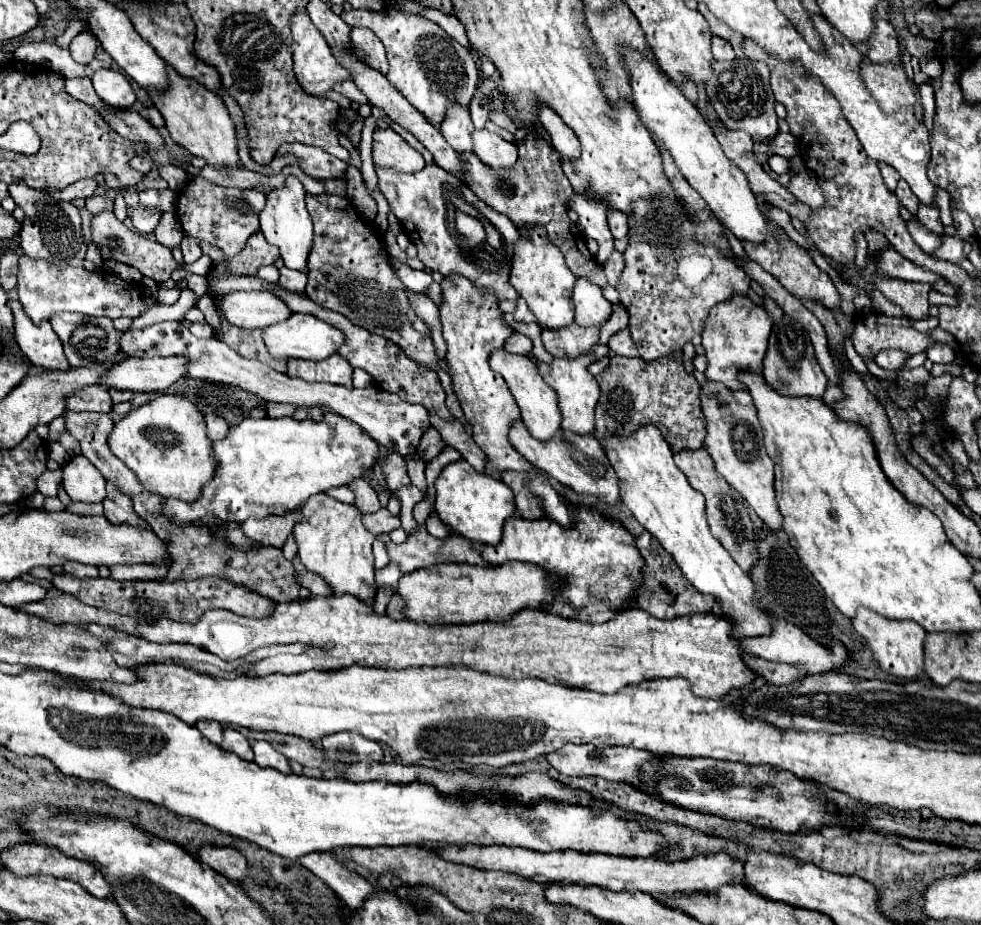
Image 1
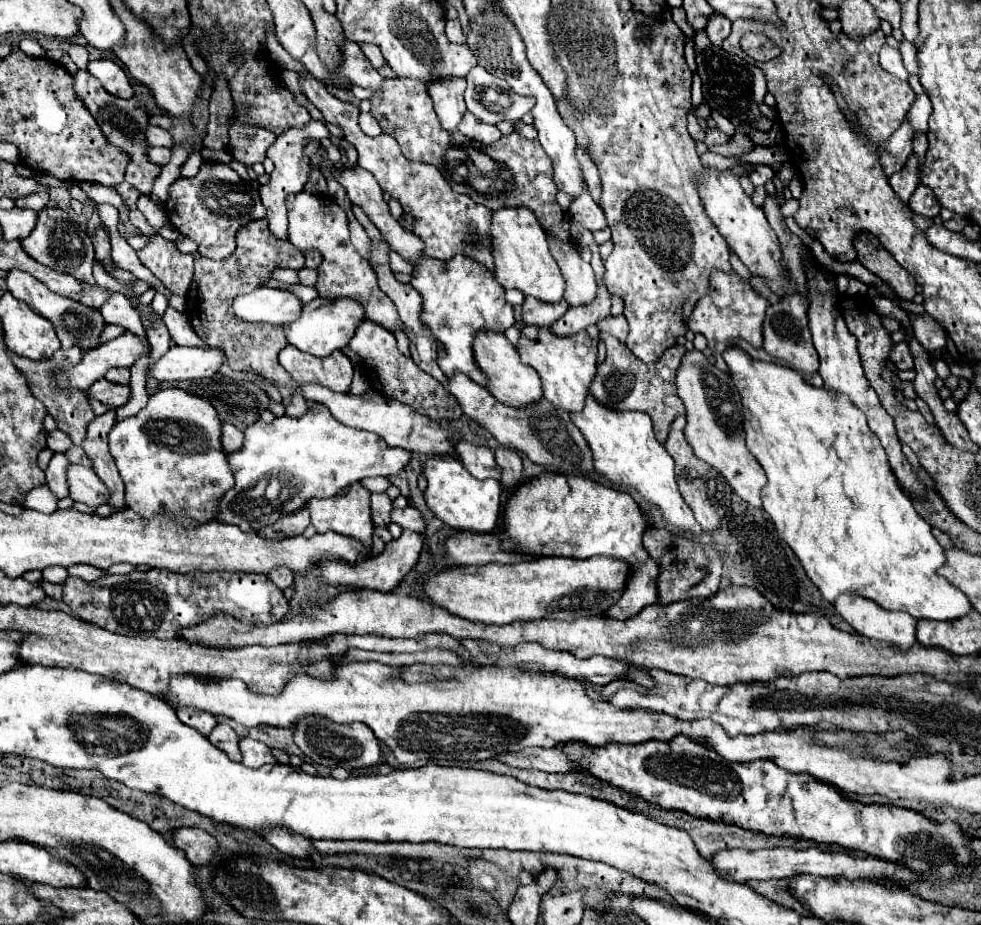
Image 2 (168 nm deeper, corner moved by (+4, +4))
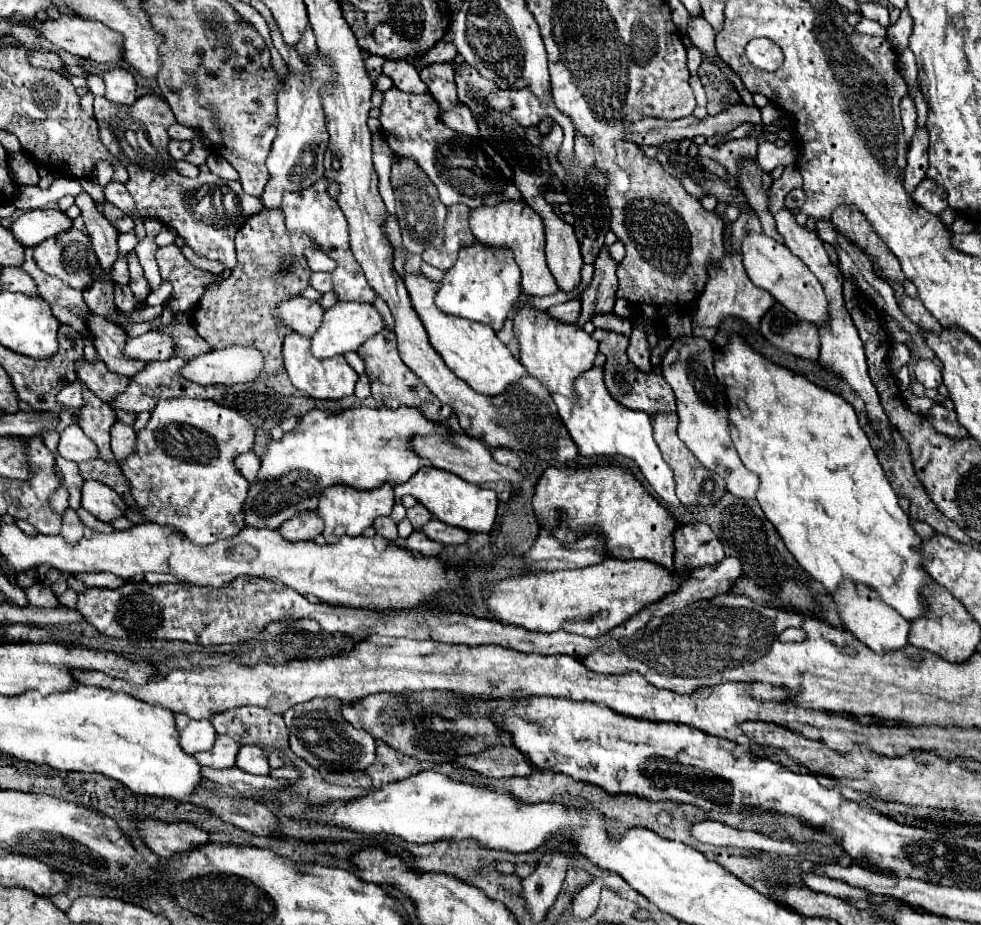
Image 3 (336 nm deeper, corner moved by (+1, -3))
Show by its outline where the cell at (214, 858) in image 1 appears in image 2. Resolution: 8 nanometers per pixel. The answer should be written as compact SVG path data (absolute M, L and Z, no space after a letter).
M180 829L176 835L172 835L172 845L190 859L192 865L208 865L210 859L218 853L218 843L212 835L200 829Z

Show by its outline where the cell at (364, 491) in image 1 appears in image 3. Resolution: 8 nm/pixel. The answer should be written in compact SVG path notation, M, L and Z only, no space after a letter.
M379 516L379 518L373 522L373 528L377 530L377 534L385 536L387 540L395 540L395 538L397 538L397 524L393 522L391 516Z

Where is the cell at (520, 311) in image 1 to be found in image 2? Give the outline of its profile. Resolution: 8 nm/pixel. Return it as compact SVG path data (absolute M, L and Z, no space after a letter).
M526 297L522 305L522 319L526 325L536 325L536 327L548 327L554 321L558 321L564 313L568 311L568 303L562 299L560 303L540 303L540 299Z

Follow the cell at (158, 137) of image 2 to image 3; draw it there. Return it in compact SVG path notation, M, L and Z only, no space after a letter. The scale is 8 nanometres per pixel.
M169 140L167 146L173 160L183 160L185 154L191 150L191 142L185 142L185 140Z

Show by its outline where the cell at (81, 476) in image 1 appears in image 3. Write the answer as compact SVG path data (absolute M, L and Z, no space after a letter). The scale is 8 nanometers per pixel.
M85 480L81 506L101 522L111 522L125 512L125 502L119 498L119 494L107 484L95 480Z

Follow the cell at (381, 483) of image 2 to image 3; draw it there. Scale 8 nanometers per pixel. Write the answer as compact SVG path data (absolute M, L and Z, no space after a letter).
M435 466L421 468L407 482L393 486L393 490L395 490L397 500L403 498L405 494L415 496L437 520L441 520L449 526L457 526L457 528L463 528L467 532L491 532L491 528L495 524L495 516L497 516L495 490L481 488L477 484L469 484L463 478L459 478L457 474L451 474L447 470L441 470Z

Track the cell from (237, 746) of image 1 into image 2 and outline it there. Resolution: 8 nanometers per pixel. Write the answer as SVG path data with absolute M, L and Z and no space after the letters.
M216 725L212 729L212 733L208 735L208 741L212 741L214 747L224 751L232 761L240 761L242 759L240 749L238 749L240 737L236 735L236 731L230 725Z

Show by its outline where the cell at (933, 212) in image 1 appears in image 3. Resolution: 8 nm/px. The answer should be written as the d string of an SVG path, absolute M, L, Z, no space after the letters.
M925 178L917 188L915 192L911 194L913 202L921 208L925 208L927 212L931 214L941 214L949 204L947 204L947 198L943 194L943 190L939 190L939 186L935 186L935 182L931 182L929 178Z

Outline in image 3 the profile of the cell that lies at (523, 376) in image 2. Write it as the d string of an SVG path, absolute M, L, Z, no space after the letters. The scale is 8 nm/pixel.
M405 274L405 286L429 334L433 348L441 354L445 364L453 368L459 378L467 380L467 384L475 388L479 394L497 396L505 392L509 386L513 386L519 378L527 376L527 370L523 368L523 364L517 358L513 358L513 354L507 350L507 346L497 338L497 334L489 326L475 324L471 320L451 318L449 314L443 314L439 308L435 308L433 296L435 296L435 286L439 286L437 282L431 282L423 274Z

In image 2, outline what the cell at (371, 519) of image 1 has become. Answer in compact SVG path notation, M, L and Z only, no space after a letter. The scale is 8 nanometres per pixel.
M404 507L404 509L392 509L392 521L398 523L404 529L412 529L416 533L426 531L426 519L416 507Z

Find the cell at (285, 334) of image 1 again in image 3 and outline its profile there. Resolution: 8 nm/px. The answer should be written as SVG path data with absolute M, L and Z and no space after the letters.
M337 302L333 308L325 310L323 322L317 328L317 332L311 338L311 352L315 358L333 358L337 354L345 354L349 350L357 350L367 338L375 336L379 330L383 330L383 318L371 304L359 304L359 302Z

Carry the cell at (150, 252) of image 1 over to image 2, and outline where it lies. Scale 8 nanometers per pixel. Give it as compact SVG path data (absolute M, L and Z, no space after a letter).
M156 235L142 251L138 251L138 257L170 293L186 297L194 275L192 255L180 253L174 241L166 241L164 237Z

